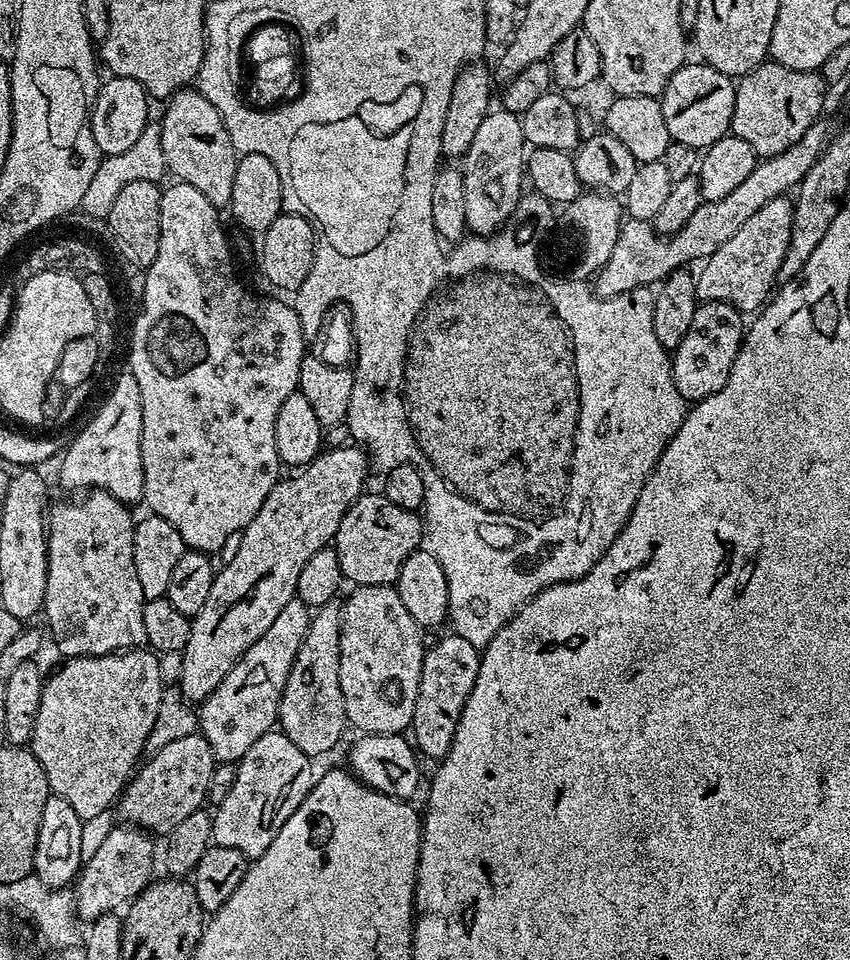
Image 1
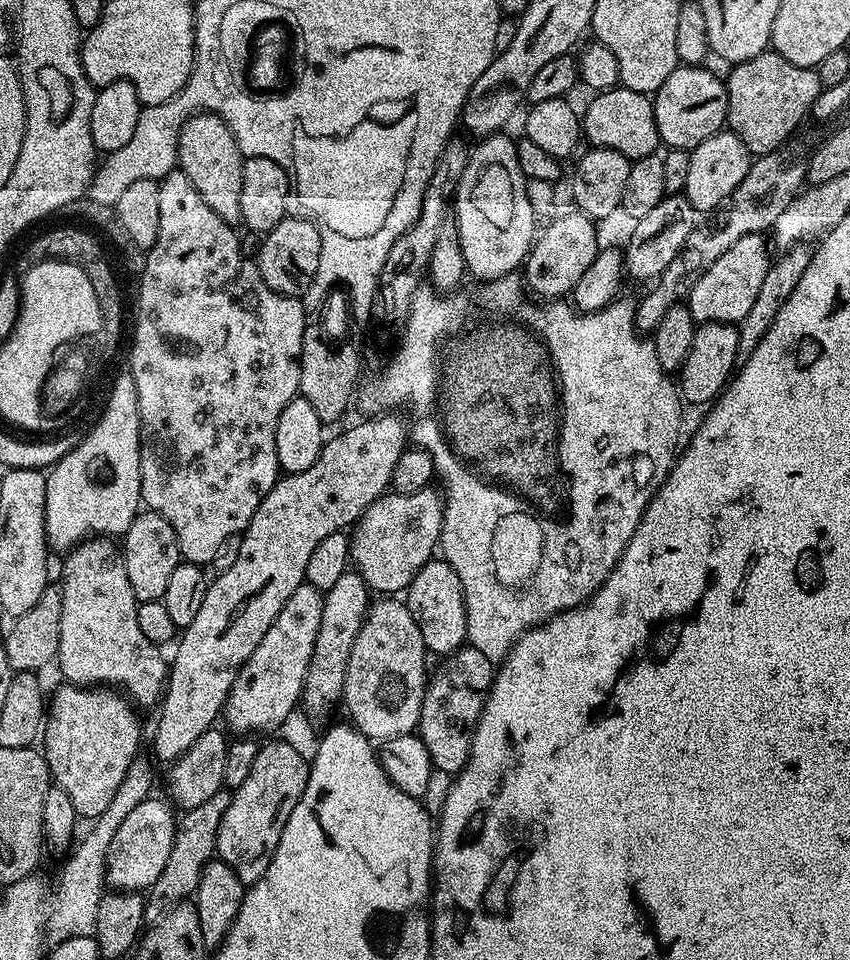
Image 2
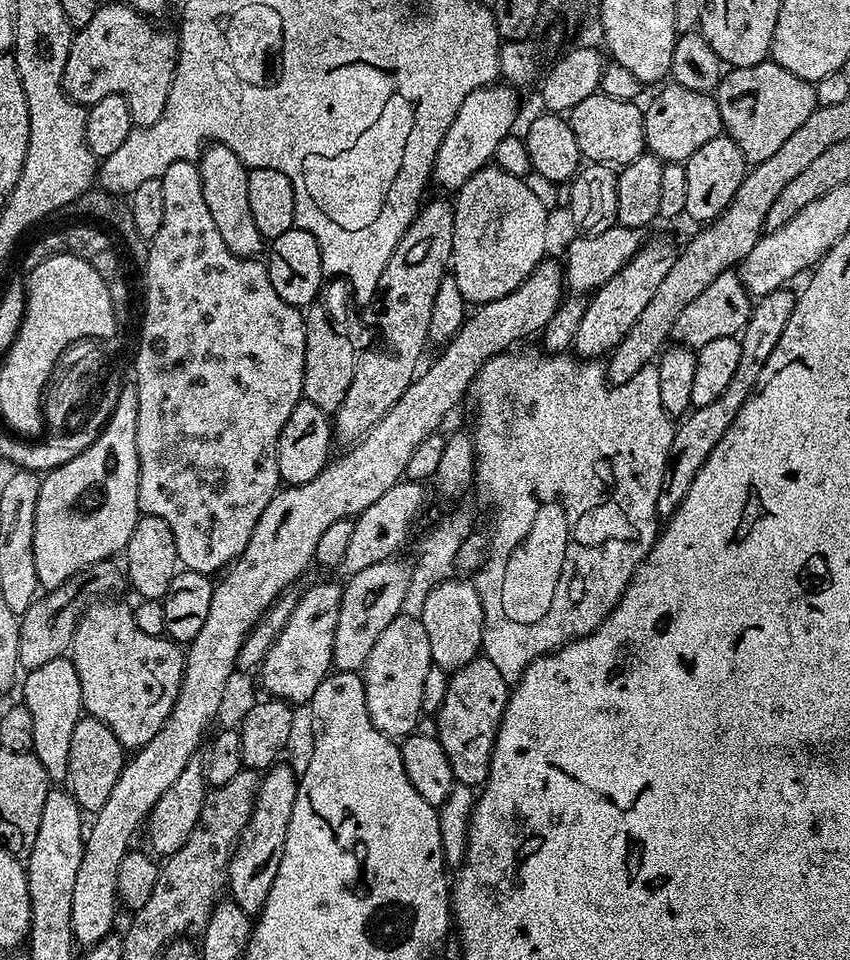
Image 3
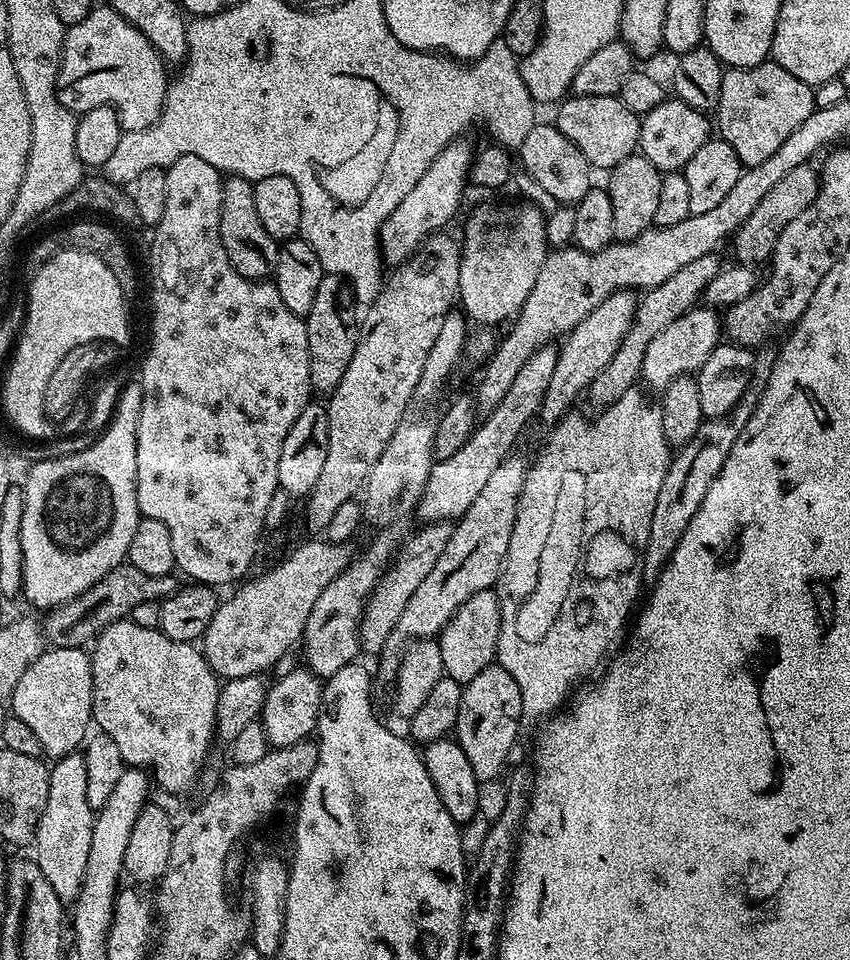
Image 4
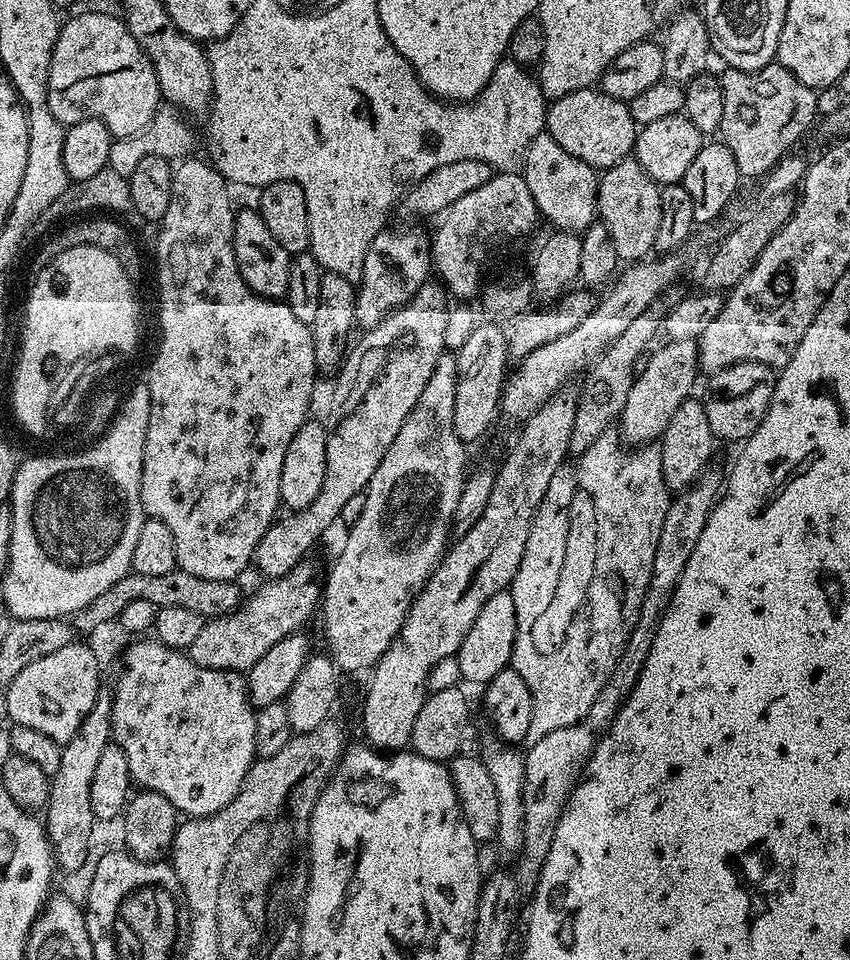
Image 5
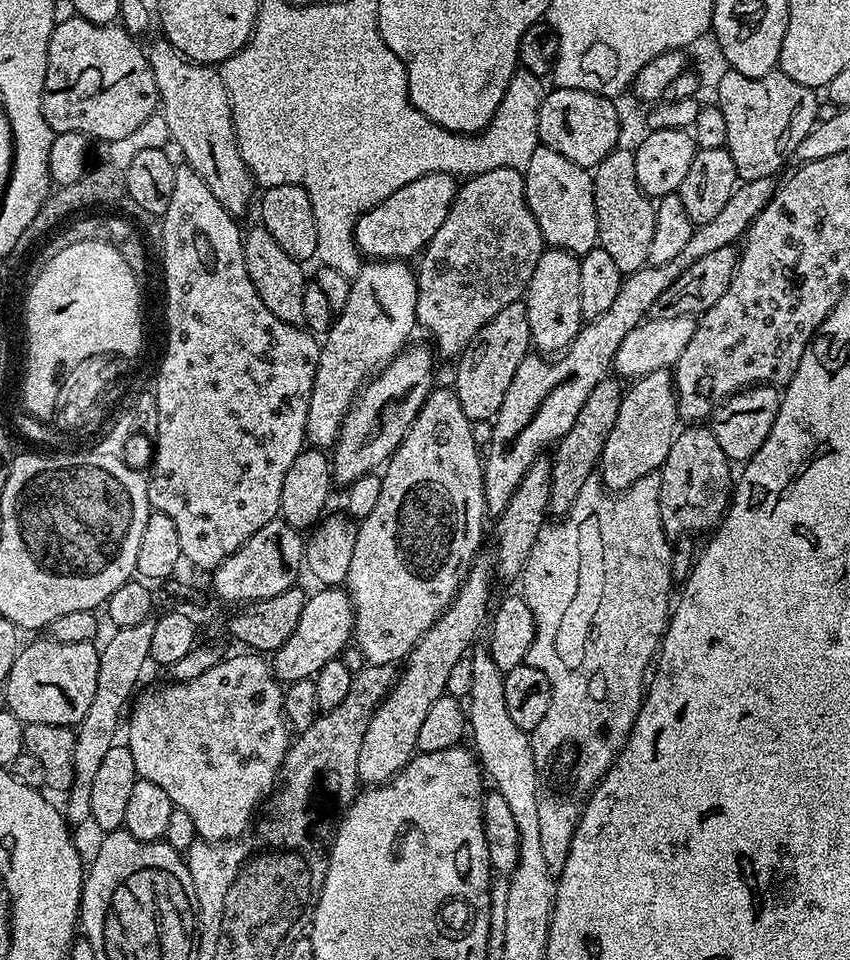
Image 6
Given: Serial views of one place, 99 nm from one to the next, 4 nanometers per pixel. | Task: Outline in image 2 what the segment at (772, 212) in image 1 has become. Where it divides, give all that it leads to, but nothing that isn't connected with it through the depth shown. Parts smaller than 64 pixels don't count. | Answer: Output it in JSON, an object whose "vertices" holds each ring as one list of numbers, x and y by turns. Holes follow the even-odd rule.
{"vertices":[[763,235,740,238,726,254,722,254,722,258,714,258,714,262,700,272,698,282,694,282,686,297,690,314,700,324,739,325,740,320,746,318,768,273,769,241,764,239]]}

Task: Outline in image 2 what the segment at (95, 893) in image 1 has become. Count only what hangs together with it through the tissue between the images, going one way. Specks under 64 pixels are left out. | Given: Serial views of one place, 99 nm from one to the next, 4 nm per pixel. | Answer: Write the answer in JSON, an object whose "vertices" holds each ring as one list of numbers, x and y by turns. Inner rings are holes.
{"vertices":[[149,798,138,802,138,806,134,806,126,818,122,818,122,826,118,826,110,841,104,863,104,879,109,889,141,893,158,882,158,874,162,874,170,858,178,823,177,813,172,813,173,805,164,800]]}

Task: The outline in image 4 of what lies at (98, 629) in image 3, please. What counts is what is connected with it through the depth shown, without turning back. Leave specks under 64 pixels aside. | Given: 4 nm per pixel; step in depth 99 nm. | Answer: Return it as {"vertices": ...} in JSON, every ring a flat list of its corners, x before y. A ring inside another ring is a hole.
{"vertices":[[125,618,100,631,90,655,92,719,95,727,118,746,125,765,147,770,151,779,168,792,184,792,192,783,195,785,216,736,216,711,222,687,212,667,204,661,203,651,195,643,171,640,162,631,143,628]]}

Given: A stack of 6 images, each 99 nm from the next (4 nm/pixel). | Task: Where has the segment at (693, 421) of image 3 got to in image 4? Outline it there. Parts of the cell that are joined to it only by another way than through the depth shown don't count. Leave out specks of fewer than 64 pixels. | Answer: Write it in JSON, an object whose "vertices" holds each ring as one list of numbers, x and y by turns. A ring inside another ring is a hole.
{"vertices":[[761,347,755,353,752,381,742,394,742,398,738,398,738,402,732,407,731,413,727,416,705,419,700,425,698,434,694,434,690,442,679,445,669,459,666,478,662,478,662,490,658,490,658,502,654,502,654,518,650,518,650,538,646,542,644,551,645,585,655,584,660,571,668,565,668,559,674,554,682,534,686,534,686,526,690,526,690,518,698,514,698,506,702,506,702,498,706,498,706,490,710,490,710,482,714,482,718,470,722,470,722,462,726,462,730,454,730,446,738,442,738,434,742,434,746,422,758,406,764,387,768,385,772,367,776,365,777,349,768,347]]}

